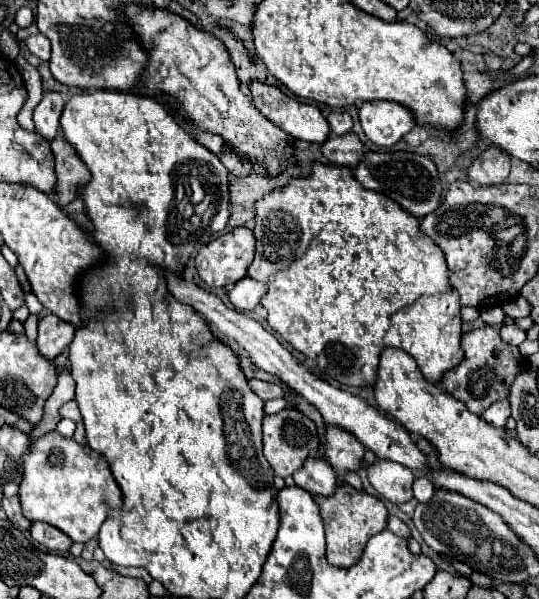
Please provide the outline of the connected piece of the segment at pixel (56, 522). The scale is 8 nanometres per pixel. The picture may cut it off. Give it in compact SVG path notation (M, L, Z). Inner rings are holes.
M56 430L32 442L30 454L24 456L24 478L18 496L22 512L30 522L52 524L82 544L98 536L108 512L122 508L120 488L106 458L88 446L60 436Z

